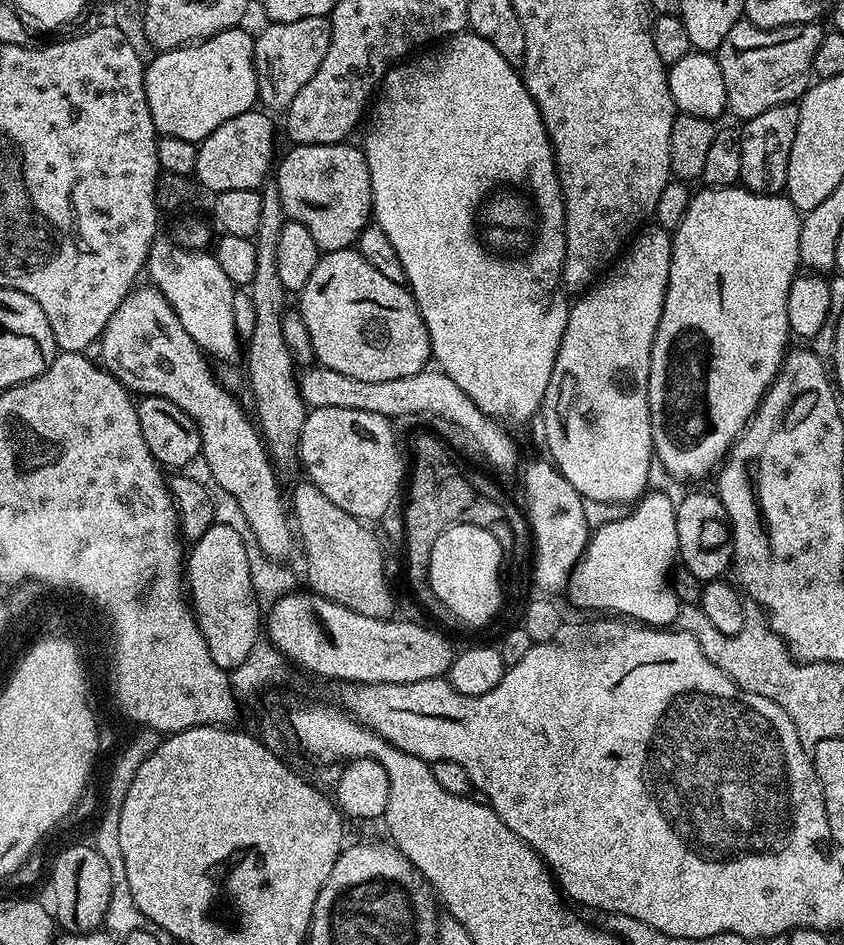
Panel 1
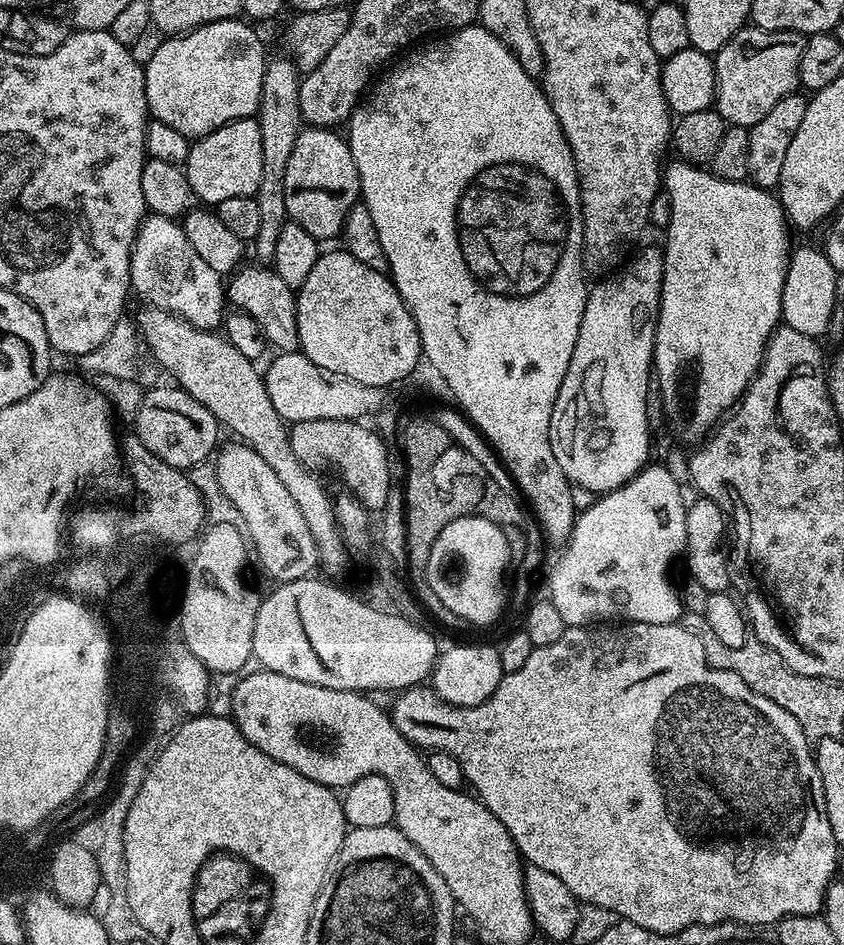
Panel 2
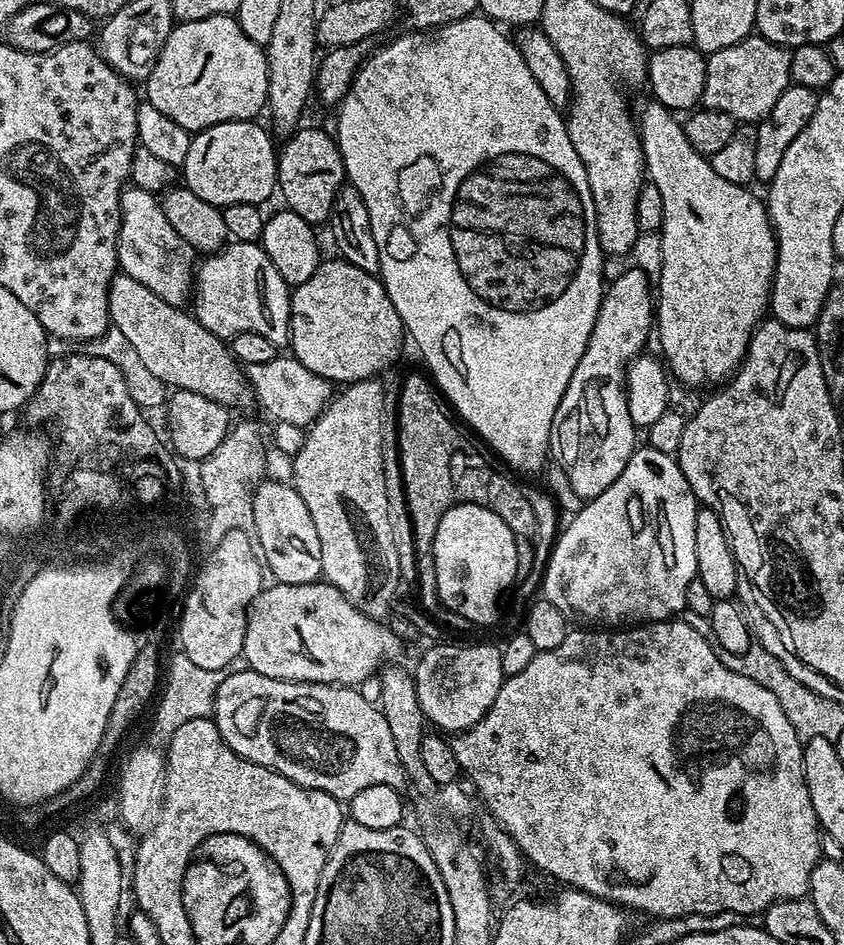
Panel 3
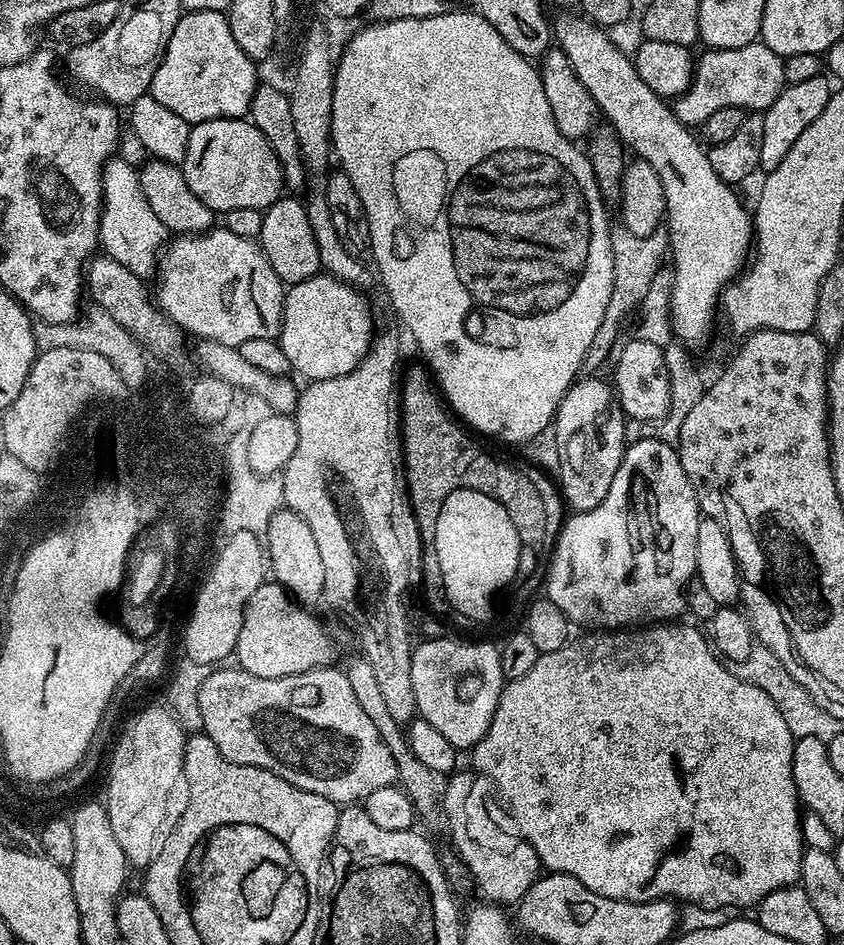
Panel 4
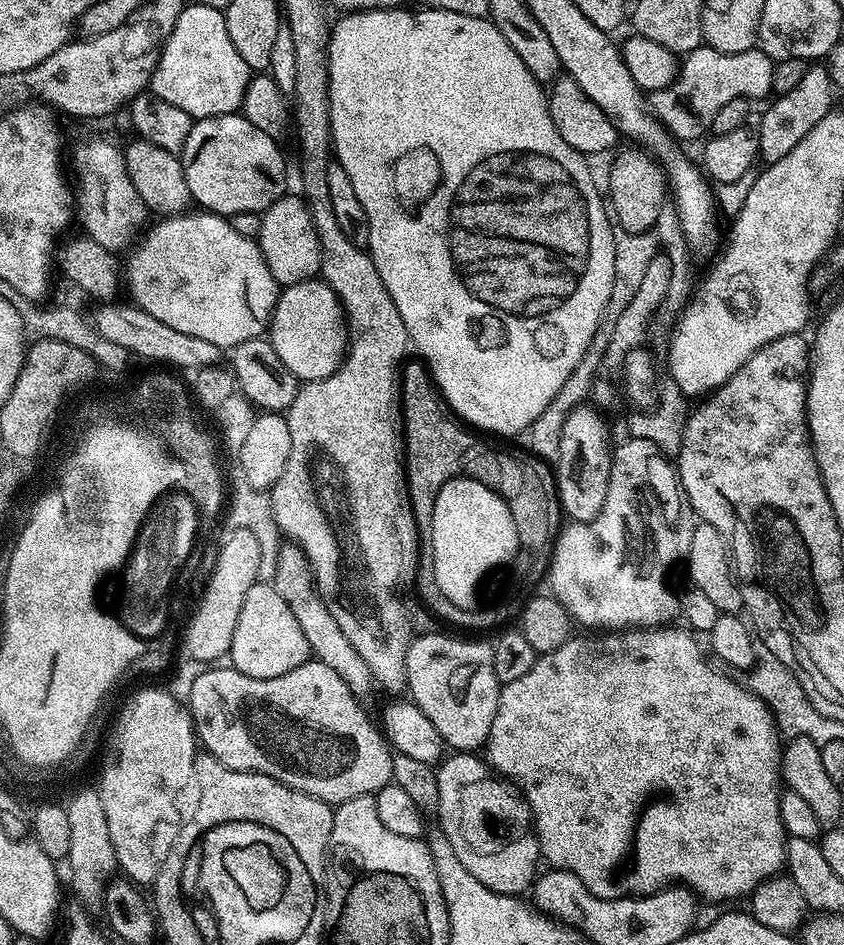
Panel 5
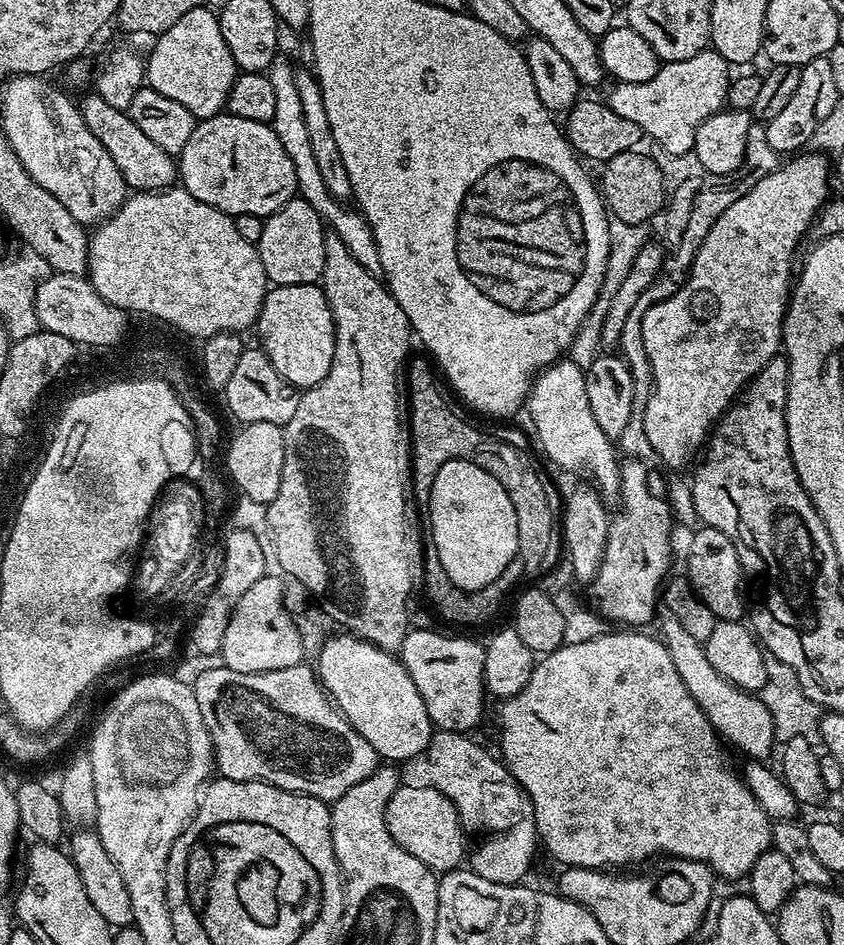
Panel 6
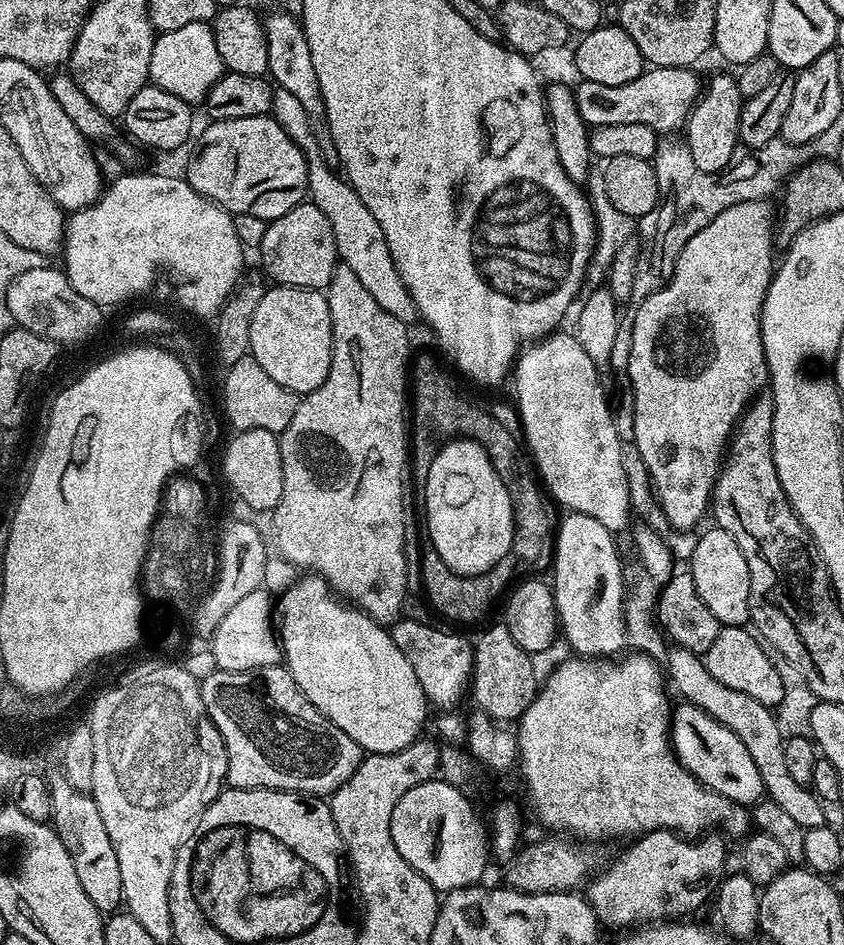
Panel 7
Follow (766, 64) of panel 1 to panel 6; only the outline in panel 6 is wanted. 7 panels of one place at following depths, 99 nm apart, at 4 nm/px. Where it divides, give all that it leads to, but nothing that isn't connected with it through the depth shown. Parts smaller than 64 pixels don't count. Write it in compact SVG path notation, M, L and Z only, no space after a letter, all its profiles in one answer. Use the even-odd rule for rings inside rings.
M705 50L694 54L694 58L661 63L658 74L654 74L650 82L613 83L606 103L618 118L637 124L652 144L660 144L664 154L686 155L692 151L696 127L725 107L730 83L728 71L730 65L727 60L717 52Z

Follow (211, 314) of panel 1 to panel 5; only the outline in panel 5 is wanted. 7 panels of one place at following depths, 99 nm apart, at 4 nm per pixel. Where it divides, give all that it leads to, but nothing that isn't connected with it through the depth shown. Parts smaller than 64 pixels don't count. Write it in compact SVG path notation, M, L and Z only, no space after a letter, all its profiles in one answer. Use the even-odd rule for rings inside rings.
M84 140L72 152L72 172L76 175L74 212L84 223L83 231L103 248L127 249L132 231L144 220L146 207L130 182L123 151L108 140Z

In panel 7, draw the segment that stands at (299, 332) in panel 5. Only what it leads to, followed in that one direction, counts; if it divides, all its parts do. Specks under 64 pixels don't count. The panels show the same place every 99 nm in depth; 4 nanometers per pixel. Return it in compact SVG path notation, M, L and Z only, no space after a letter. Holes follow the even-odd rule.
M269 287L250 318L248 350L278 386L286 386L297 394L313 392L322 386L332 361L332 323L327 295L314 288Z

